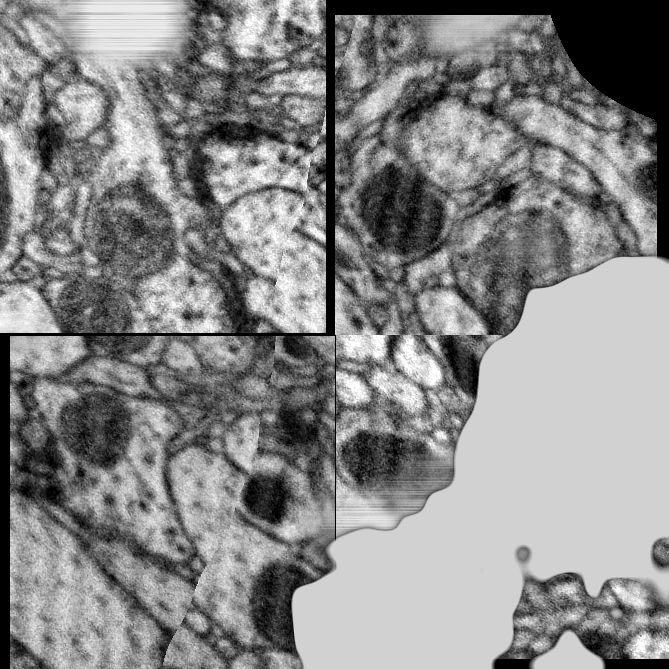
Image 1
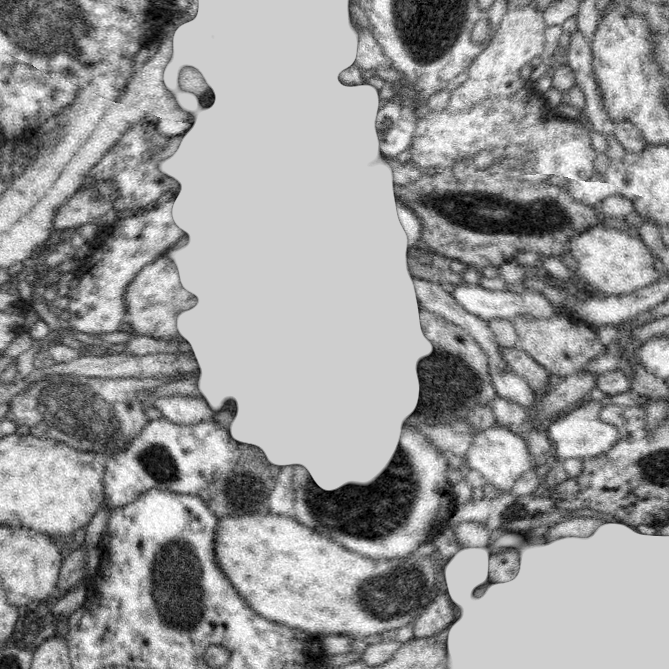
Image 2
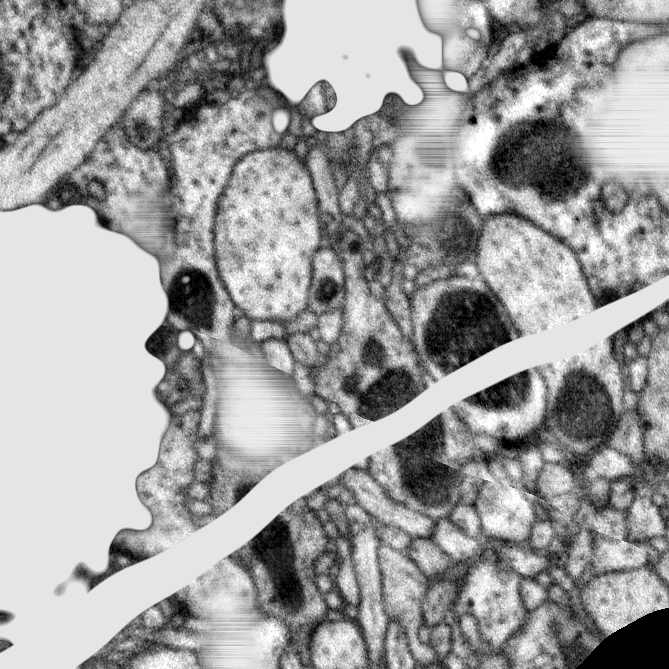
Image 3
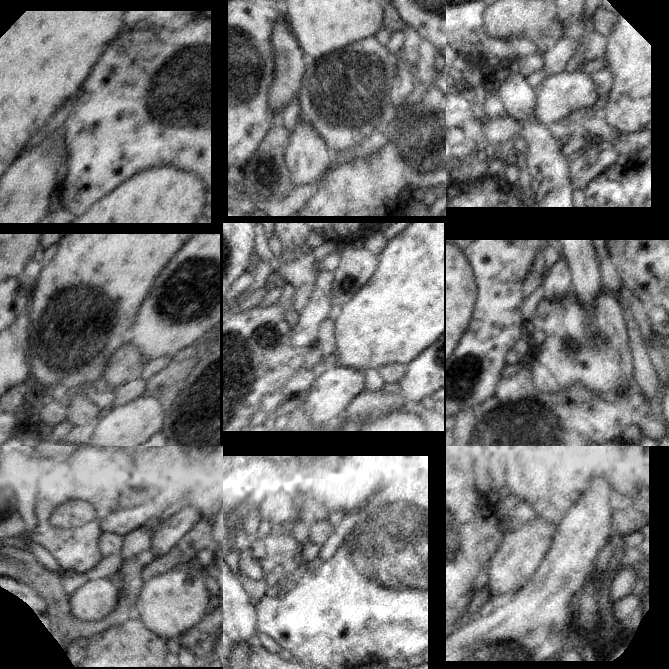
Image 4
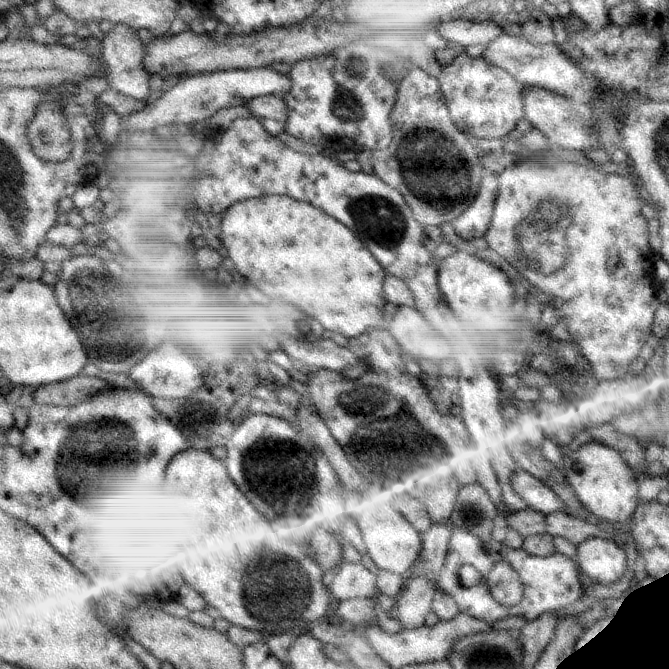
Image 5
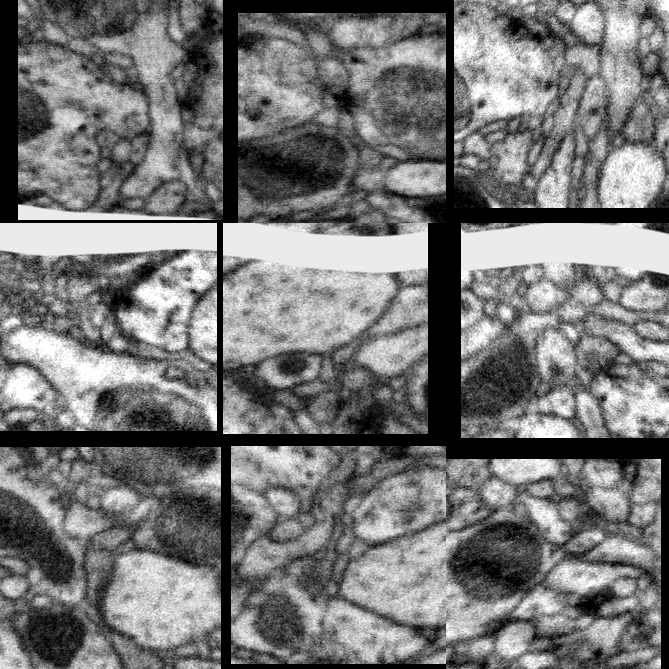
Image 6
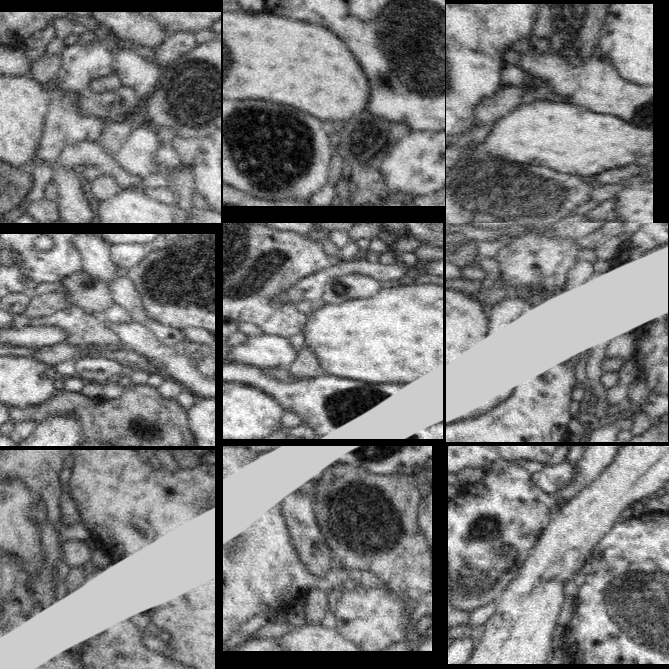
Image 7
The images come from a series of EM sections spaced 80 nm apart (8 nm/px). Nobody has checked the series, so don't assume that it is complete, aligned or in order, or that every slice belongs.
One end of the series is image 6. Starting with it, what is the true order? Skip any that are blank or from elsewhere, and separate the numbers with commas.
6, 1, 4, 5, 7, 3, 2

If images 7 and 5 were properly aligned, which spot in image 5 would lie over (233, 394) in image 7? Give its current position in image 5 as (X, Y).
(462, 311)

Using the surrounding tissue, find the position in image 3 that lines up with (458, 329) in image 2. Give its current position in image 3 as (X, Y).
(382, 490)

